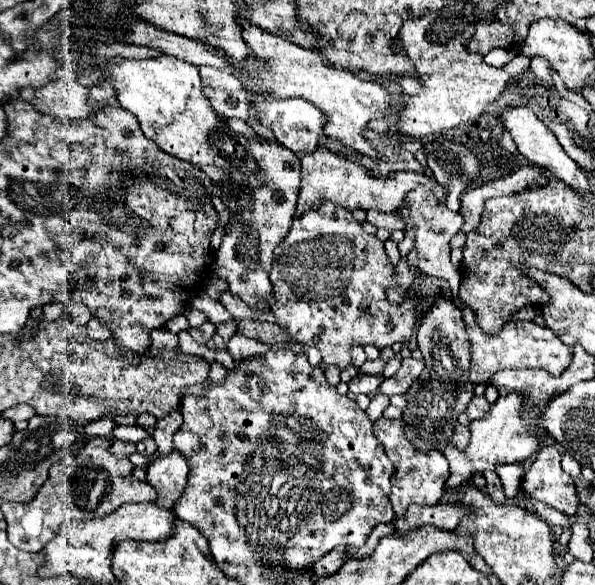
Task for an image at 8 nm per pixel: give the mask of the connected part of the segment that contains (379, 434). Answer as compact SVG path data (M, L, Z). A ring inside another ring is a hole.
M380 418L374 422L374 434L384 444L386 454L396 468L396 472L392 476L392 496L390 496L396 516L404 516L404 508L408 508L408 504L418 504L418 506L438 504L438 500L444 494L444 484L448 478L448 460L444 458L444 454L438 450L420 452L406 438L405 425L402 420L386 420L386 418Z

